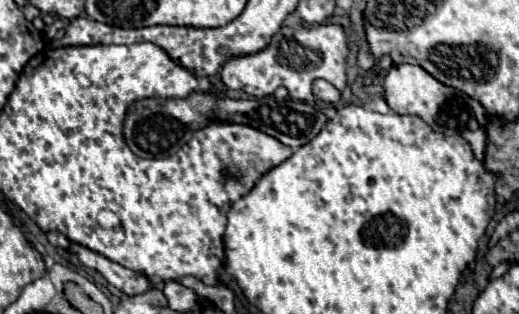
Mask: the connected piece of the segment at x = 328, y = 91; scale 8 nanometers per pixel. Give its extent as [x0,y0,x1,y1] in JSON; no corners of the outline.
[313,80,341,104]

